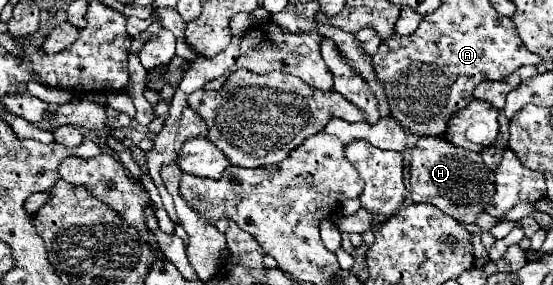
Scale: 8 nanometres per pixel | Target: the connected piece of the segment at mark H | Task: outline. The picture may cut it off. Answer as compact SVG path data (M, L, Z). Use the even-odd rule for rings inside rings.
M420 137L418 147L412 149L412 163L410 163L410 193L416 203L430 203L454 217L462 223L476 223L478 215L486 211L488 199L494 195L494 171L486 167L480 153L468 151L464 147L456 147L442 137Z

